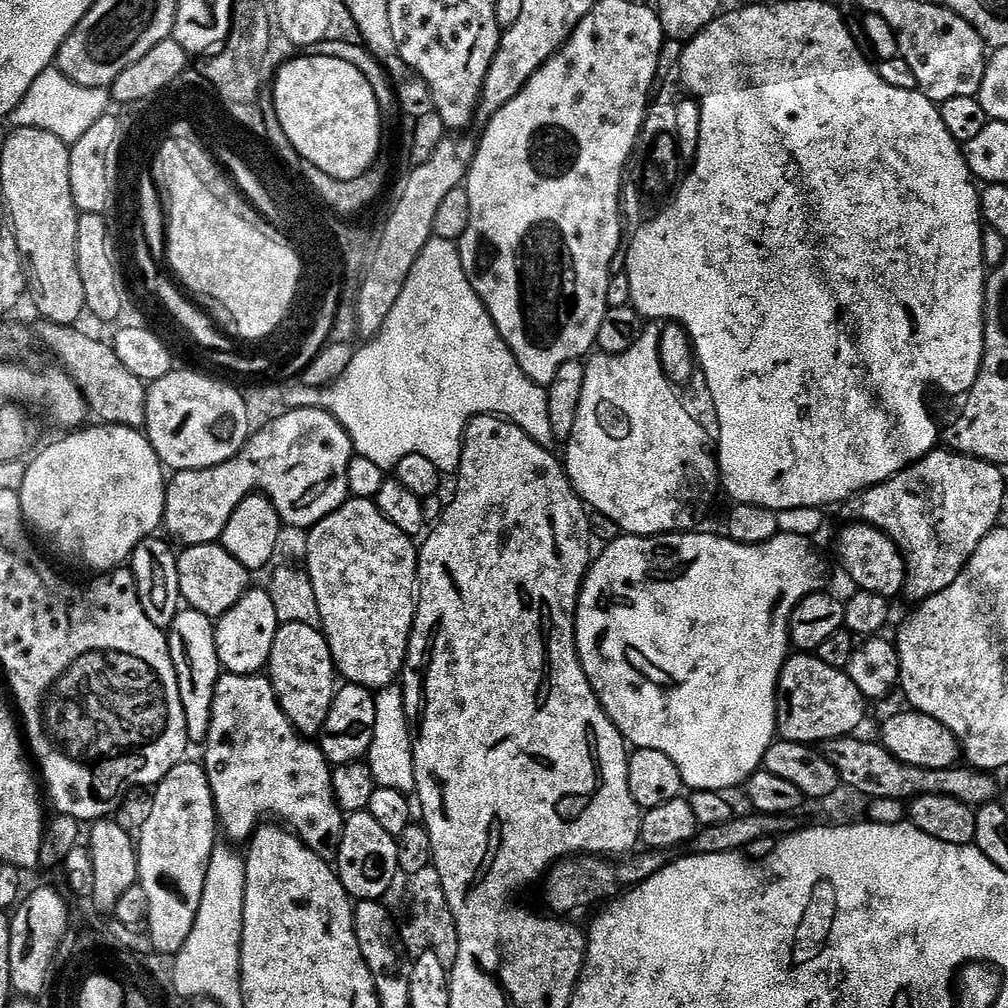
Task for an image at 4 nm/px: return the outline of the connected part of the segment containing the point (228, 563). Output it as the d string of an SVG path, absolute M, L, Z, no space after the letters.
M220 542L194 544L183 549L176 558L180 579L180 598L187 607L213 618L224 616L250 590L250 573L232 557Z

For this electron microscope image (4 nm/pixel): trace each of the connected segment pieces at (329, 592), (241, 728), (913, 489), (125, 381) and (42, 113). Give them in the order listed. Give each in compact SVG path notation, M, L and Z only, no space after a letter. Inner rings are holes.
M350 498L341 508L334 510L322 522L318 522L312 528L307 529L308 545L305 546L304 552L308 555L308 564L306 571L310 582L313 584L314 596L317 599L317 617L319 627L328 639L330 654L332 660L336 663L336 671L349 684L357 684L363 688L373 690L383 690L393 687L397 683L396 679L400 676L400 671L404 668L404 663L408 660L408 643L412 640L412 627L418 624L418 572L414 567L414 561L418 556L418 548L414 543L413 537L402 534L394 522L390 522L380 513L380 507L375 500L357 500Z
M221 675L220 681L216 683L210 719L212 721L207 721L206 724L208 738L202 745L202 767L208 773L210 790L216 803L216 815L223 831L225 828L234 839L247 842L256 831L260 822L258 820L262 816L268 816L264 818L275 818L283 822L320 856L335 857L346 816L337 804L332 790L333 769L322 754L319 743L302 738L296 728L289 724L267 675Z
M933 450L909 468L904 468L886 482L875 484L858 496L852 497L850 507L857 521L870 524L889 536L900 549L906 565L906 596L913 602L928 600L934 594L946 590L962 574L968 560L978 550L982 538L997 527L1000 512L1004 508L1003 492L1006 483L1001 469L973 456L961 456L951 450Z
M45 323L44 329L40 332L40 340L57 356L62 368L67 372L68 377L78 386L78 390L83 394L84 400L88 403L88 411L95 419L102 424L117 424L127 428L143 429L146 422L146 398L148 390L145 381L139 380L126 366L122 366L122 361L118 358L115 347L111 343L103 344L100 340L95 340L92 336L87 336L84 332L79 332L79 327L66 324Z
M53 66L38 74L38 78L34 78L34 86L26 90L26 98L18 102L10 120L16 128L46 130L62 138L70 146L75 140L82 138L82 134L86 134L86 130L90 130L90 126L98 122L98 118L102 118L109 111L108 104L110 105L109 89L78 86L78 82L66 78L66 74Z

